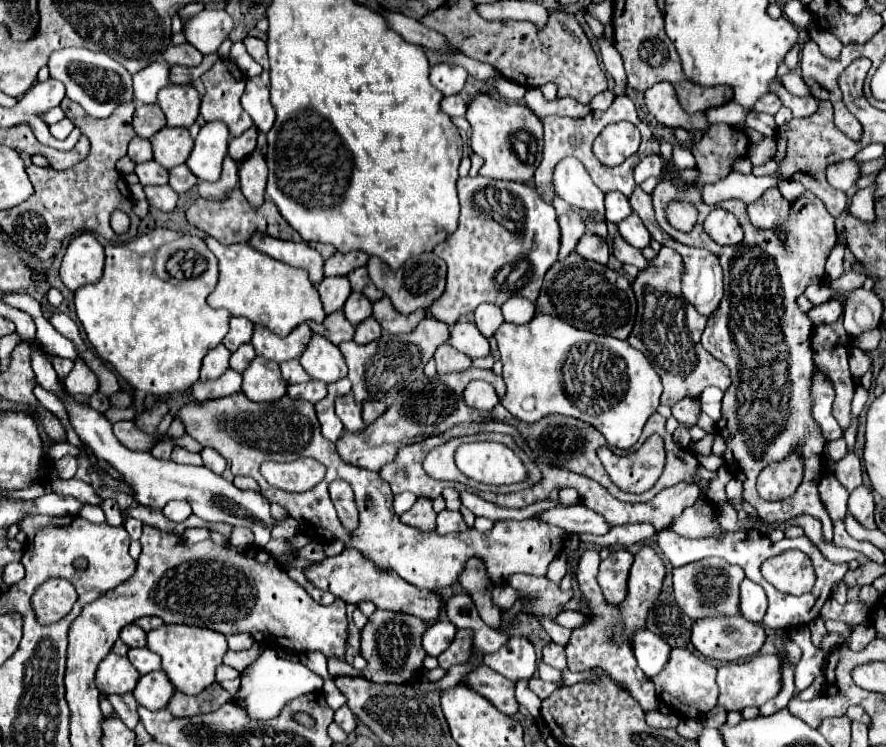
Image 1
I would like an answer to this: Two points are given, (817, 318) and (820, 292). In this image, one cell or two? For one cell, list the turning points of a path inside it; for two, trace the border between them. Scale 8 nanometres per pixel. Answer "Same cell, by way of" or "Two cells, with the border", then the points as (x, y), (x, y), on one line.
Two cells, with the border (815, 306), (823, 305), (823, 303), (828, 303), (838, 298)

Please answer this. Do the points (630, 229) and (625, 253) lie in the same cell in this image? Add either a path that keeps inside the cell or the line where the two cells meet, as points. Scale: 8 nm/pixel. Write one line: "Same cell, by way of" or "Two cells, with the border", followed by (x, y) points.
Two cells, with the border (618, 232), (623, 236), (623, 239), (625, 239), (627, 243), (630, 243), (633, 247), (636, 247), (637, 249), (641, 250)

